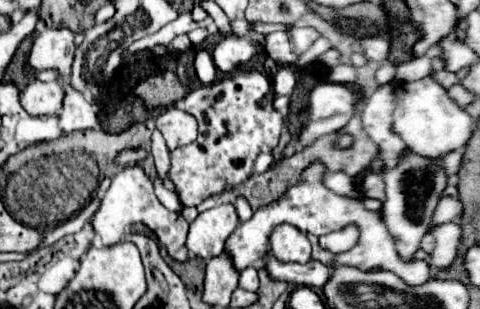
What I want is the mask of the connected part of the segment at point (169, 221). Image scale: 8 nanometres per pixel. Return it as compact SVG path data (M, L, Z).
M127 166L123 172L119 172L107 194L103 196L101 200L101 206L99 210L95 212L95 216L91 218L93 220L93 226L95 226L95 232L103 238L103 246L109 246L109 244L117 244L125 230L135 224L135 222L143 222L145 226L149 226L157 240L167 248L169 256L179 260L179 262L185 262L187 260L187 246L185 246L185 238L187 238L187 230L189 230L189 222L179 214L179 212L169 212L159 200L157 196L153 194L153 184L149 180L149 176L145 174L145 170L141 166Z

